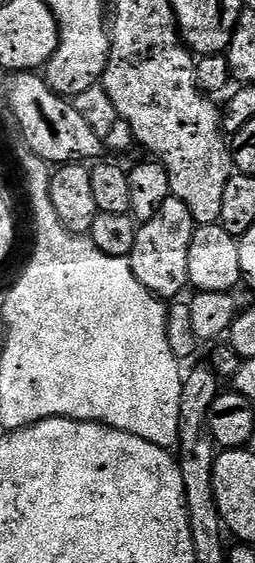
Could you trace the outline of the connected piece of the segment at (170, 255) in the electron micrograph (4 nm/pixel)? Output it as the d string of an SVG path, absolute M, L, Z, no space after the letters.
M169 197L165 200L165 204L161 208L161 212L157 212L157 216L153 216L153 220L142 223L137 232L137 244L133 244L133 252L129 259L133 272L137 276L137 280L141 280L141 284L145 284L145 288L149 288L149 292L153 292L157 297L164 300L172 300L183 289L189 286L189 244L193 244L193 236L196 232L196 224L193 216L189 212L189 208L185 208L185 204L181 204L181 200Z

